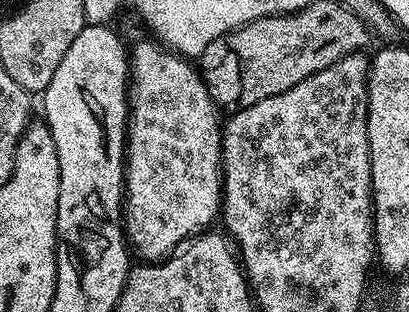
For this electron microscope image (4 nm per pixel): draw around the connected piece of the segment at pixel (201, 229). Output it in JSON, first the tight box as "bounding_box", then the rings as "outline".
{"bounding_box":[124,41,222,258],"outline":[[[144,41],[141,45],[134,46],[133,49],[131,46],[128,119],[126,122],[126,172],[124,174],[124,188],[126,190],[126,241],[135,252],[137,249],[144,256],[141,258],[167,258],[177,247],[183,246],[189,239],[203,234],[211,226],[208,224],[215,217],[217,220],[218,214],[222,209],[222,121],[216,118],[216,113],[218,114],[217,106],[208,93],[207,87],[204,86],[204,78],[200,76],[193,66],[191,69],[182,58],[175,57],[174,54],[167,53],[164,49],[159,49],[152,41]]]}

